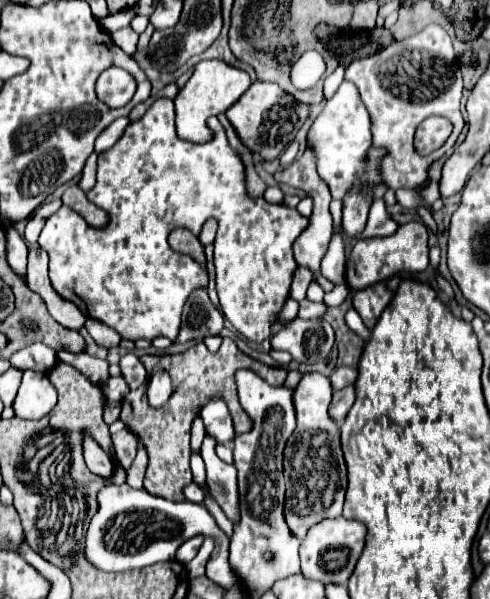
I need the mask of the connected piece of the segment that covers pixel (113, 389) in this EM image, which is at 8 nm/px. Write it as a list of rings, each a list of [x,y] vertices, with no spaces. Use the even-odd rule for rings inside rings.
[[[109,377],[109,383],[103,387],[103,391],[107,393],[109,401],[121,401],[129,393],[129,387],[127,387],[125,379],[121,379],[121,377]]]

